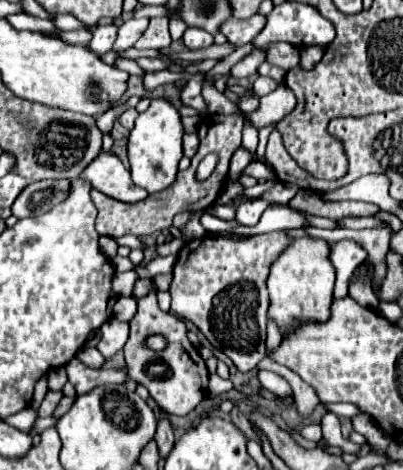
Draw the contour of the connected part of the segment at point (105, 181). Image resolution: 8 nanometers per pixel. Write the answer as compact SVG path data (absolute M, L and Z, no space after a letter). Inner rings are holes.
M101 150L99 156L81 172L79 178L89 180L93 188L121 202L137 202L149 196L147 190L133 184L131 172L123 166L115 152Z

